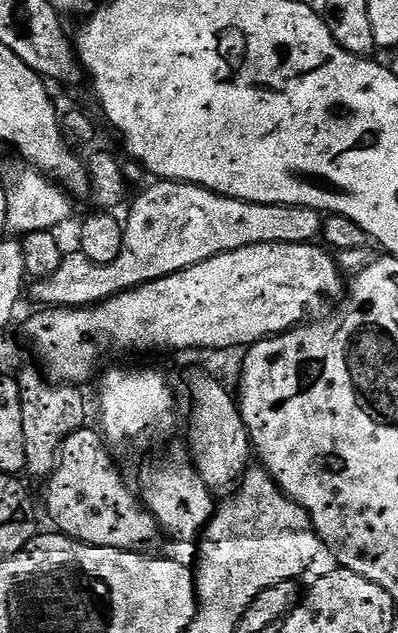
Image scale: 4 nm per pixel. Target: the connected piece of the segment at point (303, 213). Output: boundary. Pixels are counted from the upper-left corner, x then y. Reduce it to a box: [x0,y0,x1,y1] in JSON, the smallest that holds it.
[35,180,324,308]

